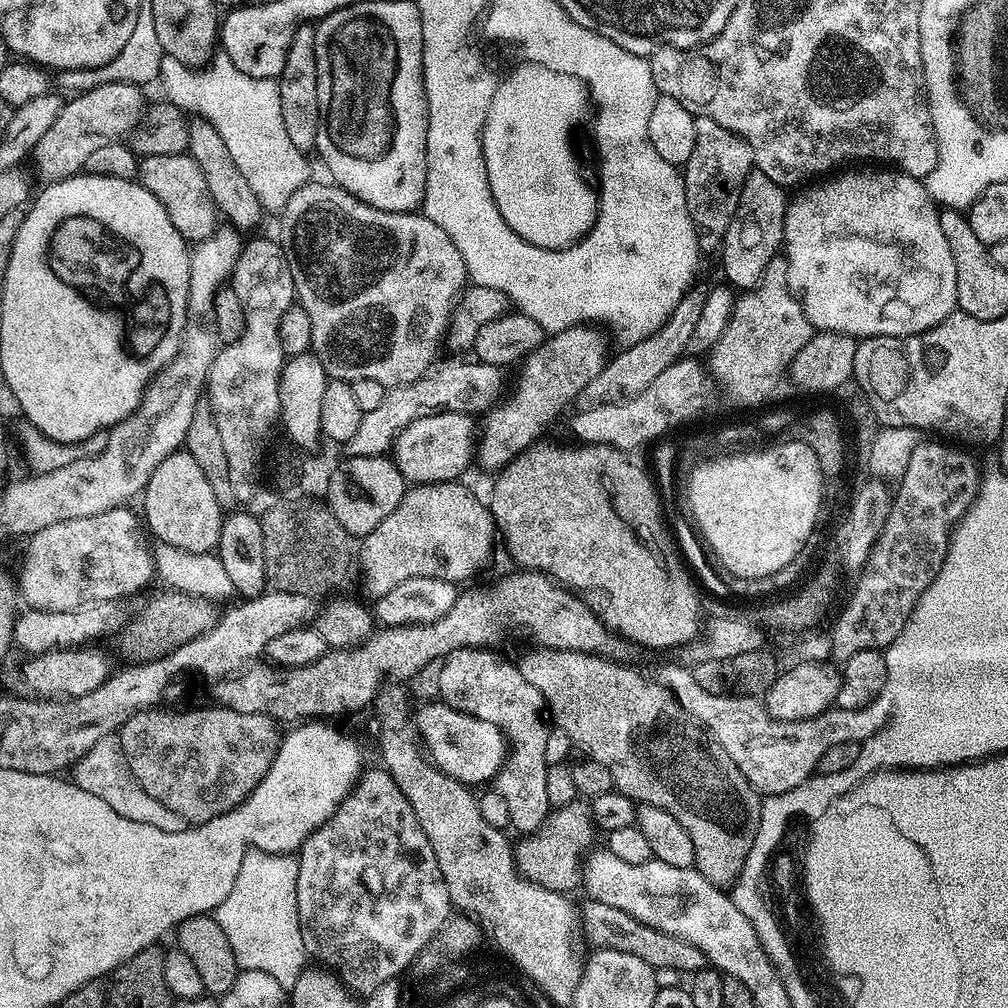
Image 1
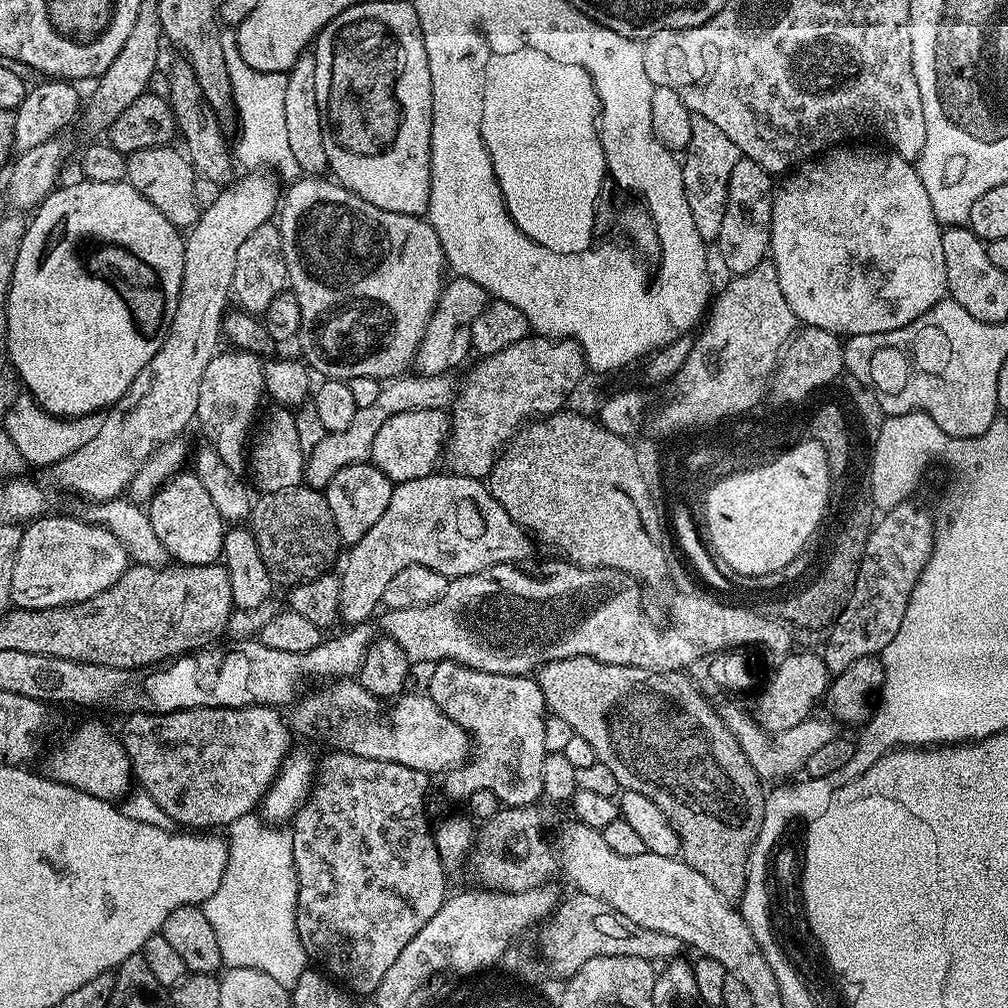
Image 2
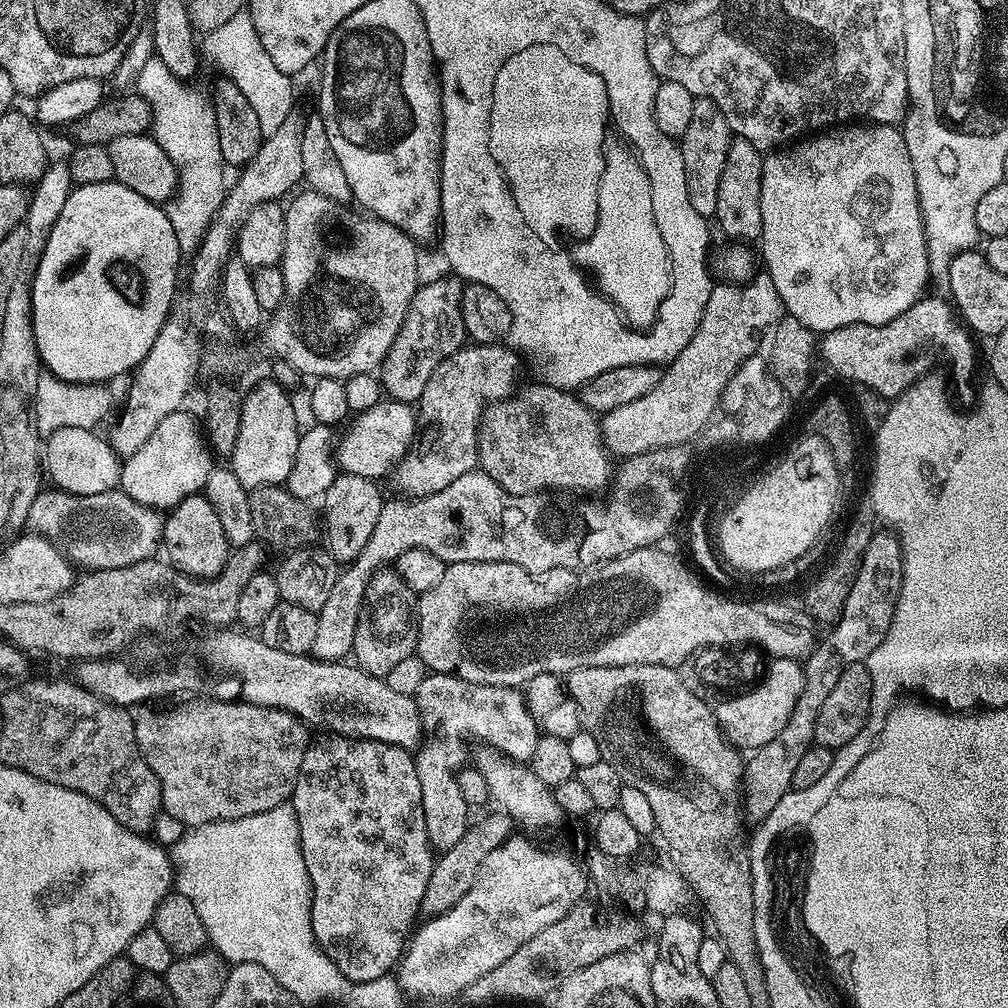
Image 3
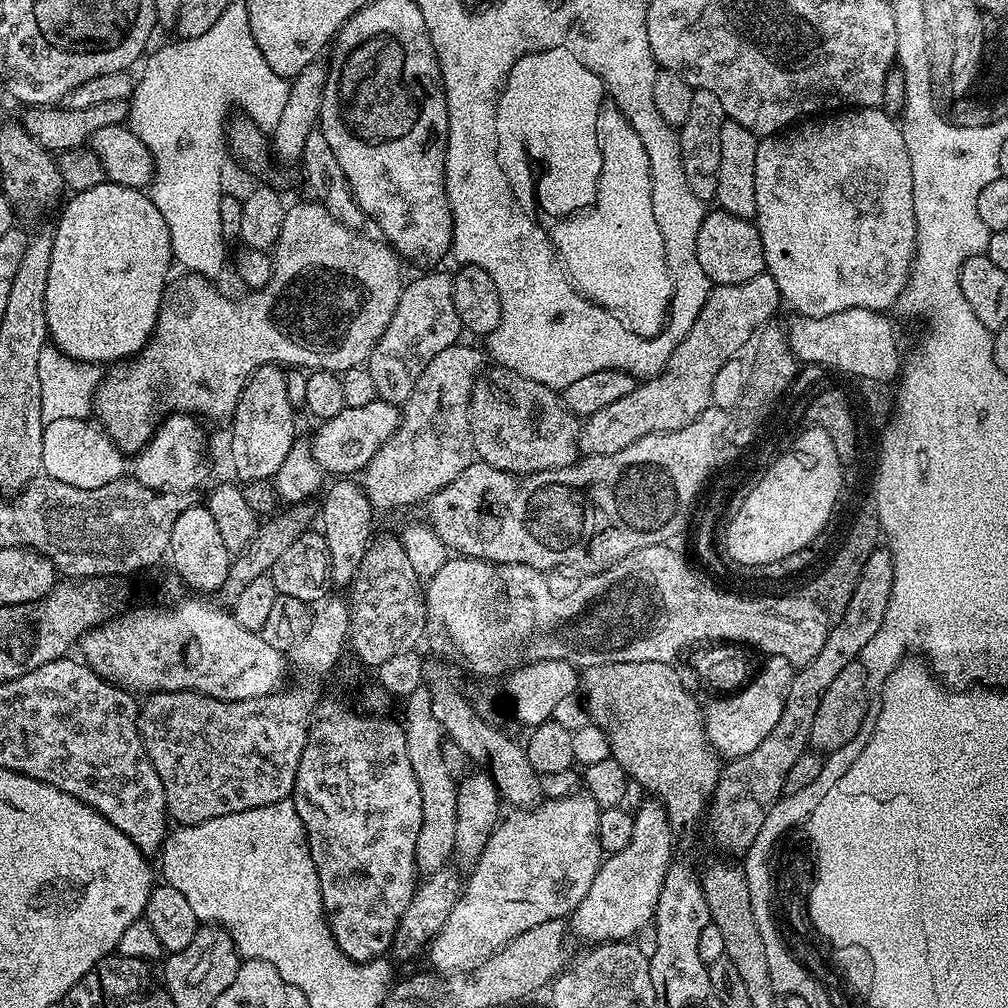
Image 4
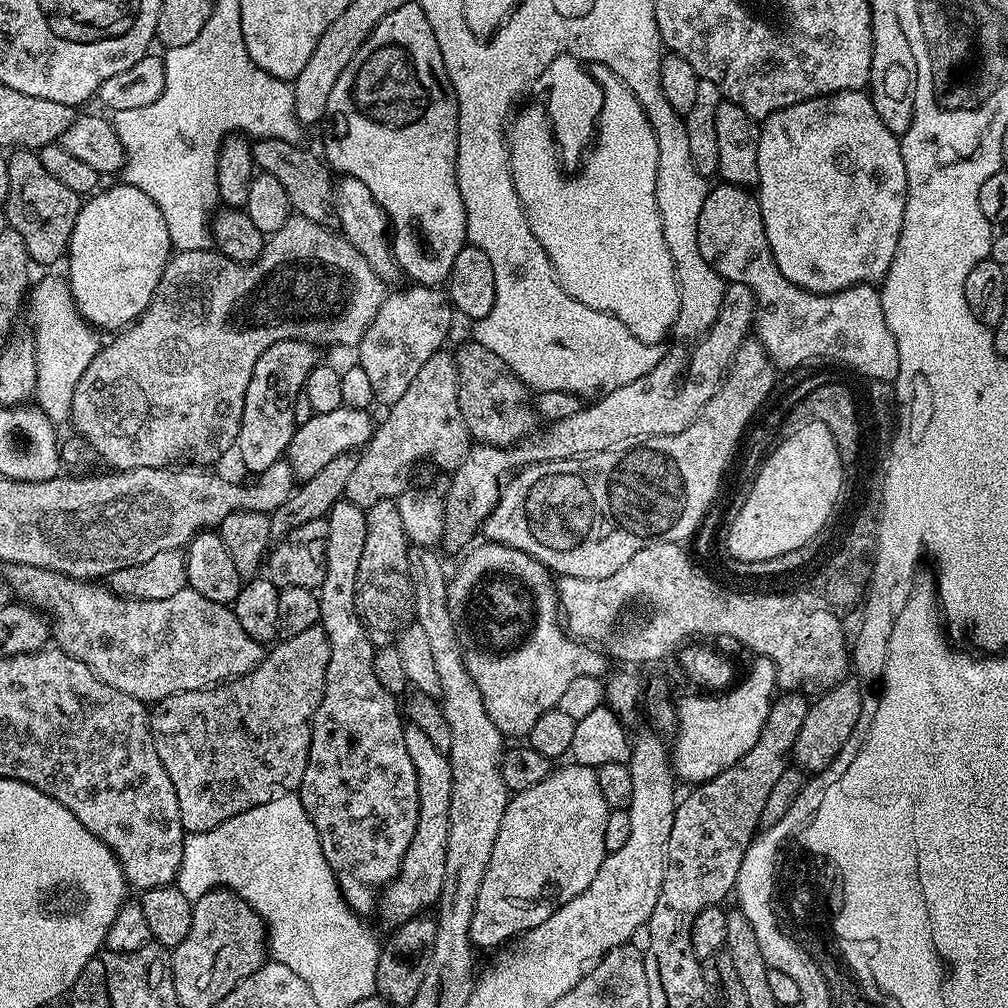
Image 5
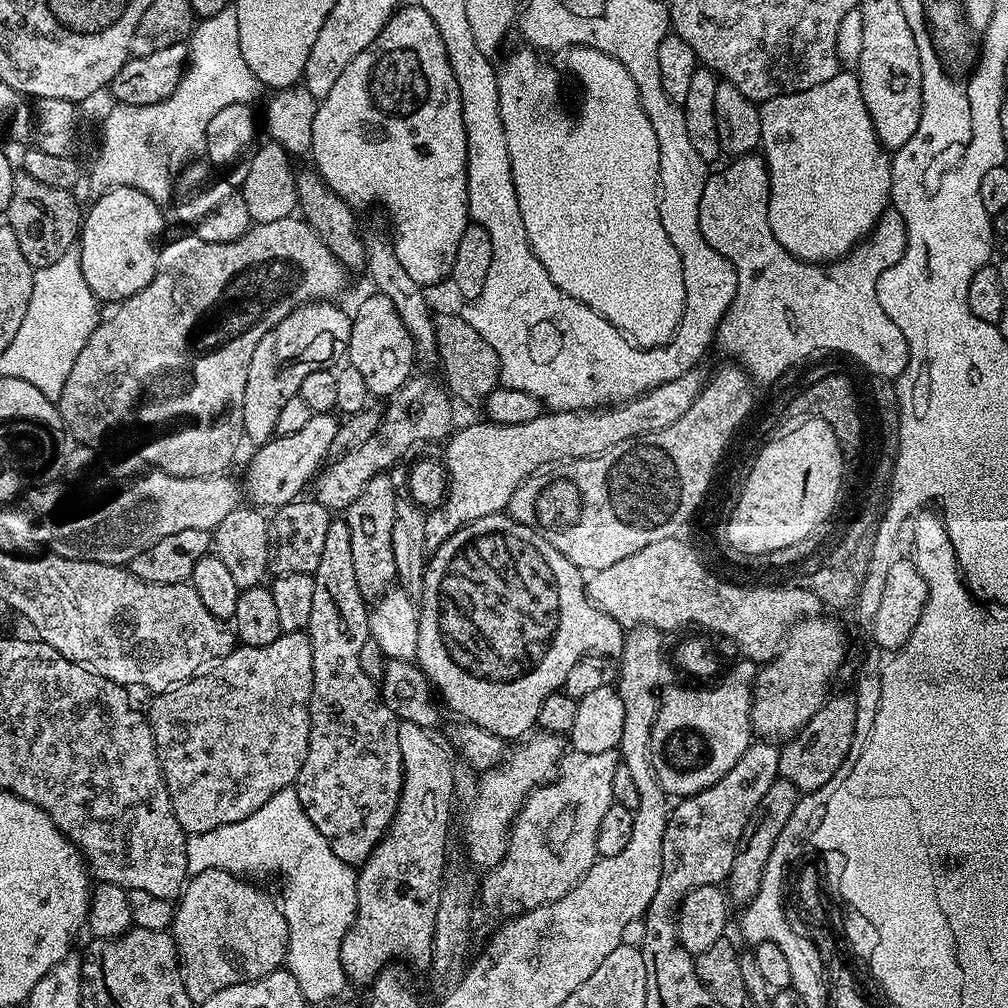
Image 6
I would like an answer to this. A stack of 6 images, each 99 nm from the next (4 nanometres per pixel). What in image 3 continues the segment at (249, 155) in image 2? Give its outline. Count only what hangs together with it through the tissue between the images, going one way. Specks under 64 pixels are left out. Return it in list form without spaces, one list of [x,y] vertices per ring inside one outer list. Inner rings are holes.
[[[247,11],[239,12],[230,22],[218,26],[218,30],[207,33],[208,48],[212,51],[212,60],[221,68],[227,79],[233,80],[246,94],[246,102],[254,106],[254,114],[258,118],[261,133],[267,134],[278,130],[286,118],[293,115],[292,80],[289,73],[278,70],[274,62],[270,62],[270,54],[262,46],[258,38],[258,30],[254,30],[254,22]]]

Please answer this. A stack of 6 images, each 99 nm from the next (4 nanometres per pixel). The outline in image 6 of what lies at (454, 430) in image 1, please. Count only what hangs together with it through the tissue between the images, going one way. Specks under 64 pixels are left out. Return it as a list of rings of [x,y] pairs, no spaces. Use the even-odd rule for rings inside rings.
[[[313,414],[310,422],[294,434],[276,436],[255,449],[252,461],[248,464],[248,481],[242,488],[253,505],[260,510],[275,510],[297,499],[304,487],[313,483],[322,465],[332,452],[334,434],[338,434],[340,424],[332,414]],[[328,456],[328,457],[327,457]],[[325,459],[325,460],[324,460]],[[324,460],[324,461],[323,461]],[[321,463],[321,464],[320,464]],[[313,475],[313,476],[312,476]]]

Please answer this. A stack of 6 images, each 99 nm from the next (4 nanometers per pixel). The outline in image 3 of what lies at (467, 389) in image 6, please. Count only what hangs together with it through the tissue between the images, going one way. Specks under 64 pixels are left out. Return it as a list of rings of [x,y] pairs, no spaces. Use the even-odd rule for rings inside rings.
[[[551,382],[543,383],[487,405],[480,420],[479,467],[512,496],[544,494],[549,491],[547,488],[557,488],[560,492],[596,492],[599,488],[607,489],[614,460],[605,447],[597,413],[591,412],[580,401],[579,395],[556,388]]]

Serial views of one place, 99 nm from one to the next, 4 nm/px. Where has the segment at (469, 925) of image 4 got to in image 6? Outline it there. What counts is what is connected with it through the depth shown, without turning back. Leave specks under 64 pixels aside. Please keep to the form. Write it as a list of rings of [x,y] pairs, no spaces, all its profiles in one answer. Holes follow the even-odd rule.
[[[617,749],[606,750],[605,753],[600,753],[600,754],[584,754],[584,753],[576,752],[573,750],[565,751],[564,755],[560,757],[560,766],[559,768],[556,769],[556,775],[553,776],[552,779],[548,781],[548,783],[541,784],[540,787],[534,789],[534,791],[531,792],[531,794],[528,795],[528,797],[524,799],[524,804],[520,808],[520,813],[516,815],[515,821],[512,825],[510,839],[508,841],[508,849],[506,850],[506,854],[502,858],[502,862],[496,865],[495,868],[491,869],[491,871],[489,871],[487,875],[485,875],[488,877],[486,877],[484,880],[484,898],[482,894],[482,900],[485,900],[485,902],[488,903],[489,906],[492,908],[498,907],[499,904],[503,902],[503,900],[509,900],[509,902],[512,904],[521,904],[519,907],[521,909],[527,910],[529,908],[537,908],[539,904],[549,904],[550,902],[554,902],[558,898],[562,898],[562,894],[566,894],[567,892],[569,892],[573,888],[573,886],[575,886],[576,883],[579,882],[581,878],[586,875],[586,873],[590,870],[590,866],[592,864],[595,864],[598,859],[598,853],[596,850],[596,847],[598,846],[598,826],[602,826],[602,818],[606,814],[606,810],[610,810],[610,806],[612,805],[612,803],[614,803],[612,799],[612,795],[614,794],[614,770],[618,770],[618,766],[621,763],[622,761],[620,759],[620,754],[619,754],[619,751],[617,751]]]

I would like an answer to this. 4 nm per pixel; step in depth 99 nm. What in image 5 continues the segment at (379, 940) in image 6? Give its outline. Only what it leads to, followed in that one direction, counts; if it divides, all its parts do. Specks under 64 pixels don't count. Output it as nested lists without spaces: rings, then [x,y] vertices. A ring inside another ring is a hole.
[[[405,723],[404,737],[406,750],[410,750],[410,762],[414,762],[414,770],[418,778],[420,813],[414,838],[410,838],[410,846],[406,846],[402,866],[396,877],[384,889],[378,904],[378,916],[381,916],[388,926],[404,924],[412,916],[427,913],[428,907],[431,904],[433,907],[439,901],[442,878],[446,878],[446,850],[450,838],[452,771],[448,765],[448,757],[440,753],[429,738],[426,738],[426,734],[414,724]]]

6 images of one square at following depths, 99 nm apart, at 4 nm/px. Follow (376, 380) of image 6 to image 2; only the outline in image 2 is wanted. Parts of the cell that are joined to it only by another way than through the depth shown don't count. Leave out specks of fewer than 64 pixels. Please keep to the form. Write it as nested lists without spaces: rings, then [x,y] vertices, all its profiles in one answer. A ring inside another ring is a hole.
[[[464,276],[449,279],[436,303],[434,314],[424,331],[422,342],[416,351],[414,368],[422,376],[442,376],[451,373],[472,352],[470,326],[474,326],[474,318],[482,314],[482,310],[490,302],[490,297],[478,282],[470,282]]]

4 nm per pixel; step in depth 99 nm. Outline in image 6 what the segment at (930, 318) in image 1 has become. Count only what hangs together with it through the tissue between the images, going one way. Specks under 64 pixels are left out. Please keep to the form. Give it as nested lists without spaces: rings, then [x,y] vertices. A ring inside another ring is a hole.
[[[841,70],[818,86],[810,86],[810,90],[802,90],[794,94],[782,94],[759,105],[760,109],[760,142],[765,164],[768,165],[768,221],[774,238],[790,254],[794,254],[800,260],[809,262],[831,262],[839,260],[841,256],[847,256],[861,240],[865,239],[876,226],[882,213],[889,207],[892,194],[892,161],[889,153],[880,145],[880,140],[874,130],[874,122],[866,110],[866,102],[862,98],[860,78],[855,71]]]

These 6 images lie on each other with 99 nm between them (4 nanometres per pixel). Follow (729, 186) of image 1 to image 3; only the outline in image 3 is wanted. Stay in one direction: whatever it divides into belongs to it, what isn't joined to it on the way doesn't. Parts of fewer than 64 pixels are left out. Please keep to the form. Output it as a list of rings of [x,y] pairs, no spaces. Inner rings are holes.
[[[697,96],[690,117],[690,127],[684,136],[679,137],[678,143],[682,150],[682,162],[686,170],[686,191],[690,193],[690,202],[694,205],[694,210],[698,210],[698,214],[706,218],[716,215],[718,182],[722,178],[722,166],[726,166],[726,150],[730,150],[733,139],[726,118],[722,118],[722,110],[718,110],[714,102]]]

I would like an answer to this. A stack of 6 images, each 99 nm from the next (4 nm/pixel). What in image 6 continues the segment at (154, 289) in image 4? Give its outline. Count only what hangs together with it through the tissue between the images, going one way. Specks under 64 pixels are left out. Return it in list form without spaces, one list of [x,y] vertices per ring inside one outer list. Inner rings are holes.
[[[132,188],[112,189],[104,196],[93,199],[90,205],[92,209],[89,212],[87,209],[78,237],[86,286],[90,286],[100,302],[128,300],[156,276],[161,250],[160,231],[164,228],[161,205],[142,190]]]

